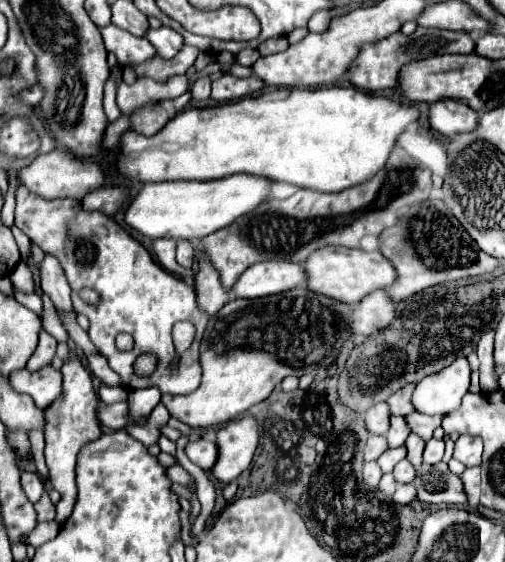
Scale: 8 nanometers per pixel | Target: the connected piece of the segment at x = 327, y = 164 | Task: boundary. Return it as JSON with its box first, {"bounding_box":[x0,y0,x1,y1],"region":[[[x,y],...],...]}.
{"bounding_box":[117,87,419,191],"region":[[[327,87],[313,91],[279,89],[217,107],[185,109],[151,137],[125,131],[119,141],[117,171],[125,179],[141,183],[175,179],[213,181],[235,173],[247,173],[313,191],[343,191],[371,179],[385,165],[399,133],[405,131],[409,123],[415,123],[417,117],[419,111],[411,105],[361,93],[353,87]]]}

